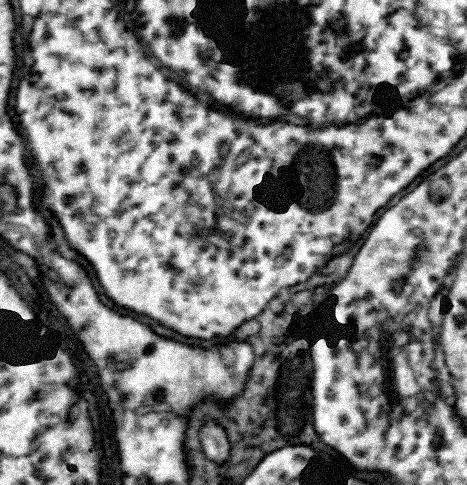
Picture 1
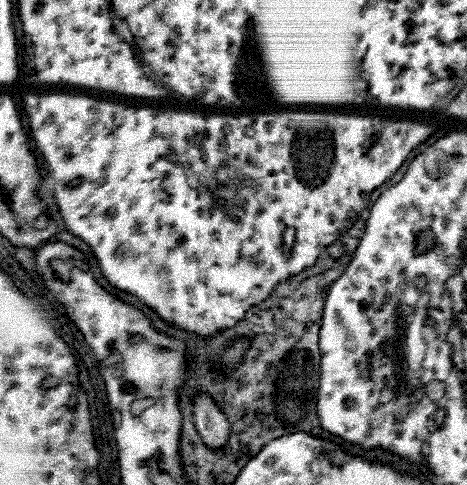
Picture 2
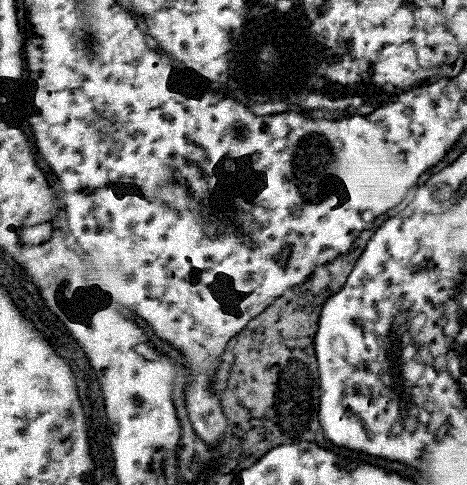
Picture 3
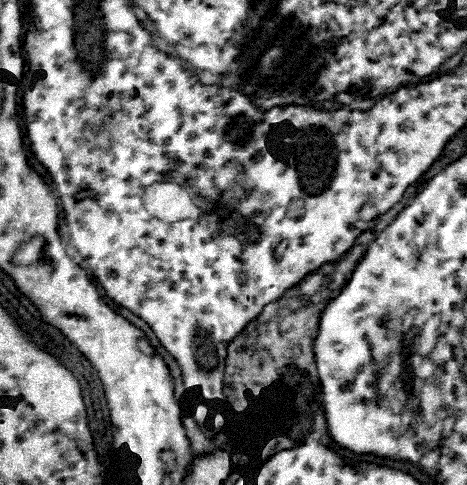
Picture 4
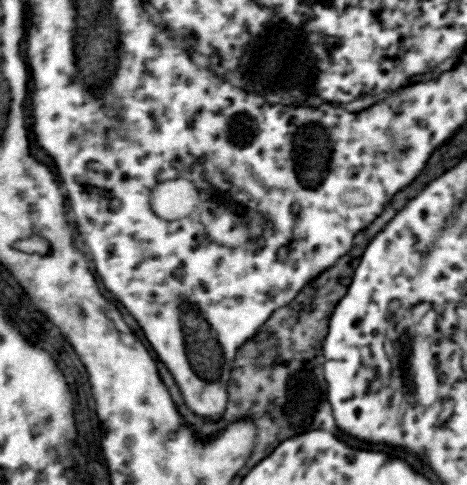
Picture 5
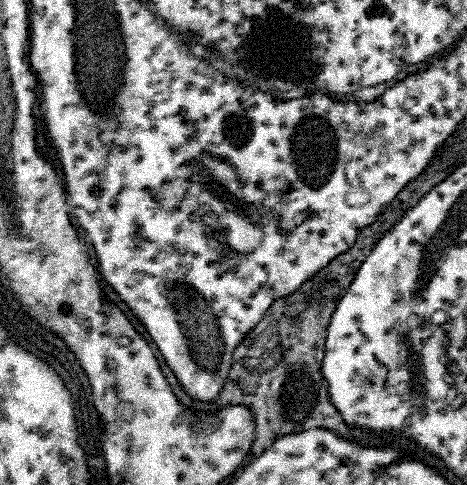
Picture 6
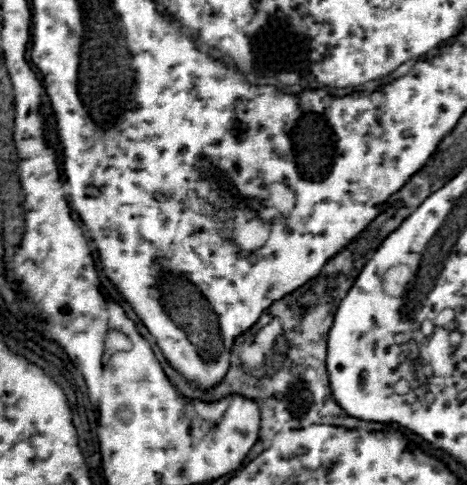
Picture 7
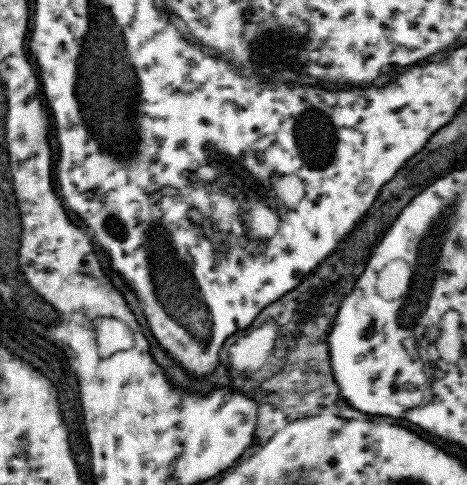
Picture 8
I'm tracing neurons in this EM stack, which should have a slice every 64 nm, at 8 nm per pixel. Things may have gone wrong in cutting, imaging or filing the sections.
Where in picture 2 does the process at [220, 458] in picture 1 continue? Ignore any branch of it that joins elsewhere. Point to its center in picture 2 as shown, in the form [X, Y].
[215, 430]

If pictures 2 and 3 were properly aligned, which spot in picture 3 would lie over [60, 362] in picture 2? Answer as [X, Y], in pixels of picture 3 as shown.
[59, 372]

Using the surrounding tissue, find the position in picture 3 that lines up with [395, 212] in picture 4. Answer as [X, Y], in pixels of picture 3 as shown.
[393, 214]

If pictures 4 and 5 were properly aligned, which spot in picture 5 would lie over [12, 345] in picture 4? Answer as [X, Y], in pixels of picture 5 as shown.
[6, 331]

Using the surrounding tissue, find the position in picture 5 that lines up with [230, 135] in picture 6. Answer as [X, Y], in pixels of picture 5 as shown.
[234, 135]

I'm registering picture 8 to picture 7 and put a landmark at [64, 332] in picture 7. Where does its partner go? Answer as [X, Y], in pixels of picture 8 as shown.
[66, 325]

